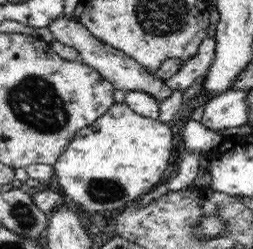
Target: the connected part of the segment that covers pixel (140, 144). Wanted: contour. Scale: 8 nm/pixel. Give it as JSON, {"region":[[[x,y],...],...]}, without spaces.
{"region":[[[125,102],[115,103],[96,121],[82,128],[68,144],[53,165],[57,177],[52,186],[61,191],[68,202],[83,206],[95,219],[103,221],[113,210],[125,208],[127,202],[136,201],[162,183],[170,169],[171,148],[173,132],[169,124],[137,114]]]}

